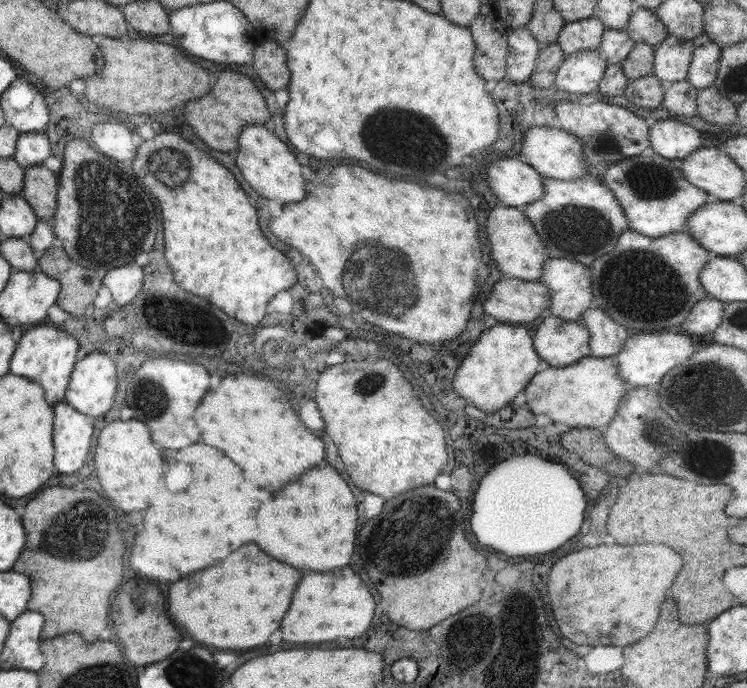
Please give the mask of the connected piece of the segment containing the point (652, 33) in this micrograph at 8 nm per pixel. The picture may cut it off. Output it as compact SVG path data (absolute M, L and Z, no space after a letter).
M634 7L624 28L627 36L634 43L643 43L656 47L668 32L656 13L643 7Z

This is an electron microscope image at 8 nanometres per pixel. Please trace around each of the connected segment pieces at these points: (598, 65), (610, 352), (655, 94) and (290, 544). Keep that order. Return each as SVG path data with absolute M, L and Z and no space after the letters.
M598 49L568 54L557 69L553 90L587 94L598 87L607 65L608 62L600 56Z
M591 306L581 313L578 321L589 332L589 352L591 357L613 358L629 337L623 326L607 318L599 308Z
M647 74L635 80L628 79L625 84L624 96L635 106L645 106L645 108L655 108L662 101L664 90L659 79L652 74Z
M325 466L323 474L321 470L309 470L279 490L271 502L263 506L255 544L278 562L301 572L329 572L333 568L343 568L349 564L357 536L355 512L353 494L333 468Z

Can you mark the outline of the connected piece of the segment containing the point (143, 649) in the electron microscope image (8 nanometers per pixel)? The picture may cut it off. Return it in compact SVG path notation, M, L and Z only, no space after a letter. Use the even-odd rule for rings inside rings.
M149 582L121 586L109 608L109 618L113 622L113 628L117 630L117 638L121 640L125 658L131 660L135 666L146 666L151 662L158 662L159 658L165 658L167 654L177 650L177 644L181 640L181 634L175 630L175 626L167 618L163 596L159 594L157 586ZM129 592L131 592L131 604L129 604Z

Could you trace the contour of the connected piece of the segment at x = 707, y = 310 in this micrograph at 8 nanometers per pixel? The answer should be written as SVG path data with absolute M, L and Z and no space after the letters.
M705 296L701 301L695 303L687 317L683 319L683 333L690 335L712 334L723 317L723 304L712 297Z

